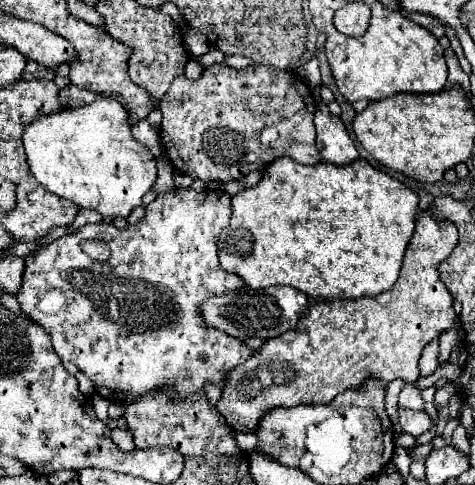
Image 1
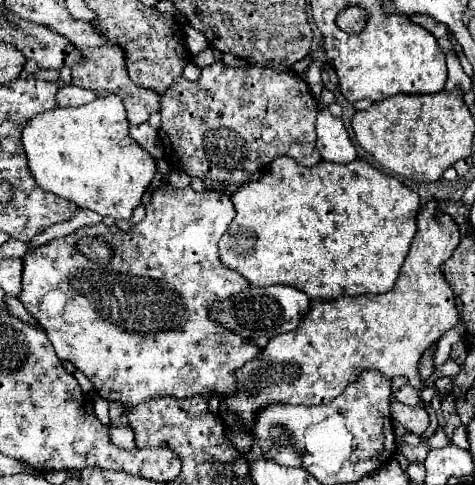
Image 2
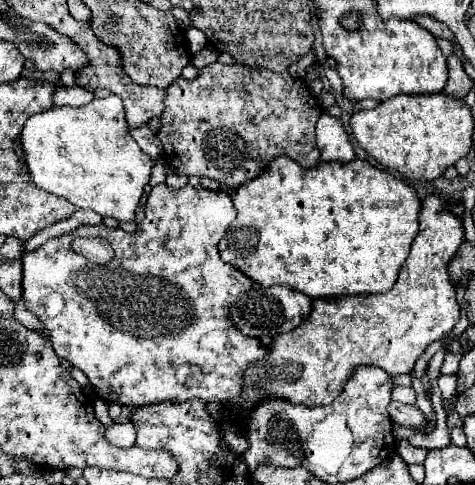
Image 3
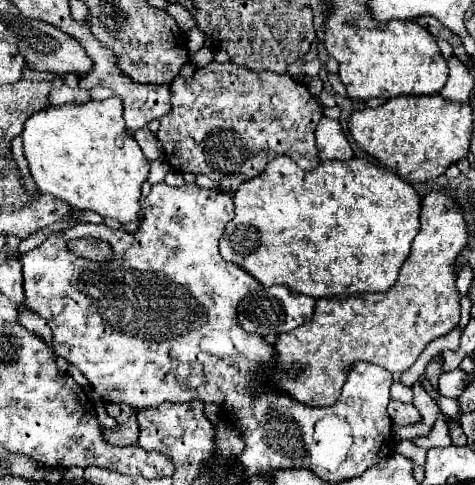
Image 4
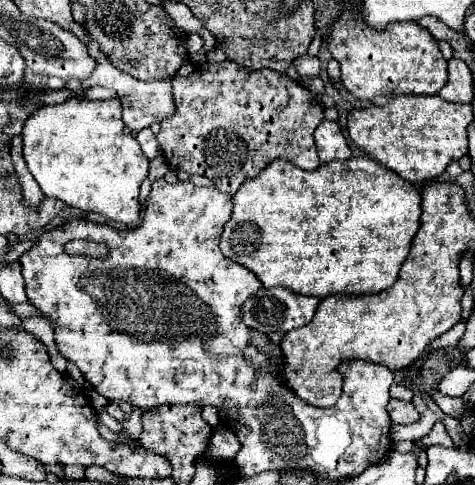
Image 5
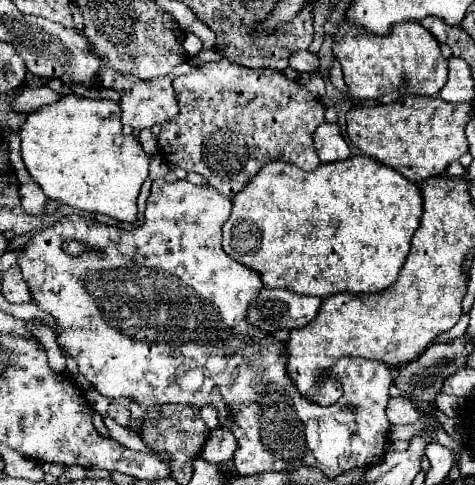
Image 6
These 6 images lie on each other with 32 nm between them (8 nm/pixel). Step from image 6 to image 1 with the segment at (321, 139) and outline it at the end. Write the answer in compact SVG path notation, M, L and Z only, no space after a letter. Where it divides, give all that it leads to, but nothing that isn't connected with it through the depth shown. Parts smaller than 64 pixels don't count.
M318 104L314 112L316 146L326 162L350 164L358 158L358 150L338 116L332 116L326 104Z

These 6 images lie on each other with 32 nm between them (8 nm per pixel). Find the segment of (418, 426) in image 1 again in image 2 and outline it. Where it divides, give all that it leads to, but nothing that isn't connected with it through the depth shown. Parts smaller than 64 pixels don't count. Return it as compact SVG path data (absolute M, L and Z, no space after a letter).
M400 402L392 404L392 416L412 434L424 434L430 426L430 418L424 408L410 408Z

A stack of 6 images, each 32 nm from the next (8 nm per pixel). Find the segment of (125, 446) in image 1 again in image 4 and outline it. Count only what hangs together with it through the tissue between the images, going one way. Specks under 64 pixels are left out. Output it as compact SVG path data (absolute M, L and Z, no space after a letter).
M134 414L124 424L118 424L116 428L102 430L102 434L114 446L132 446L132 444L136 444L136 440L138 440L138 428L136 428Z

